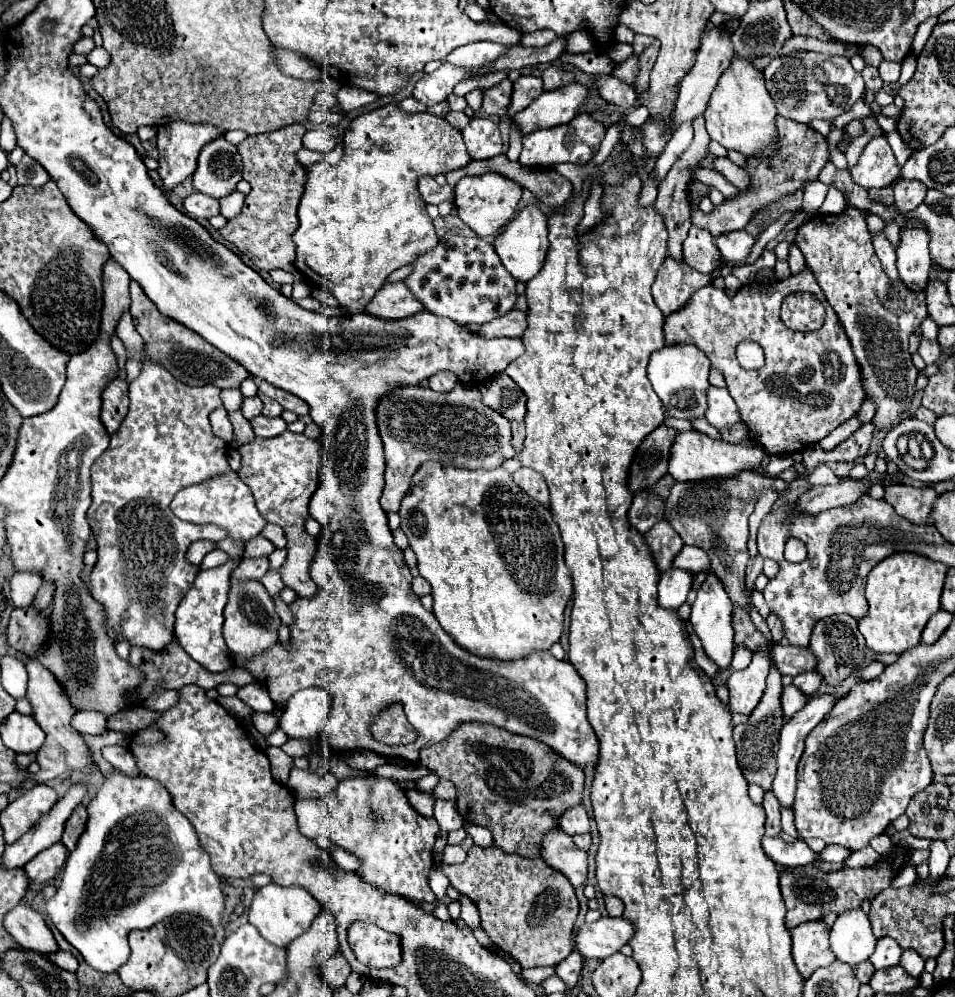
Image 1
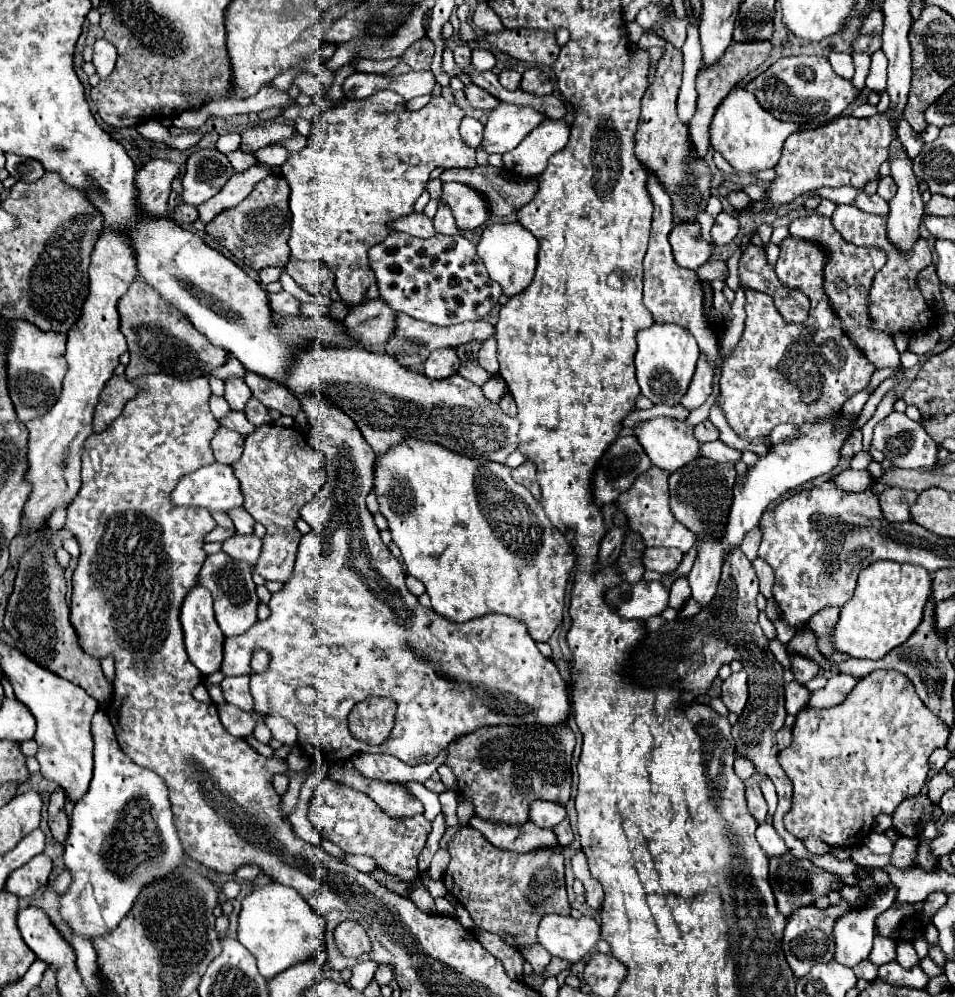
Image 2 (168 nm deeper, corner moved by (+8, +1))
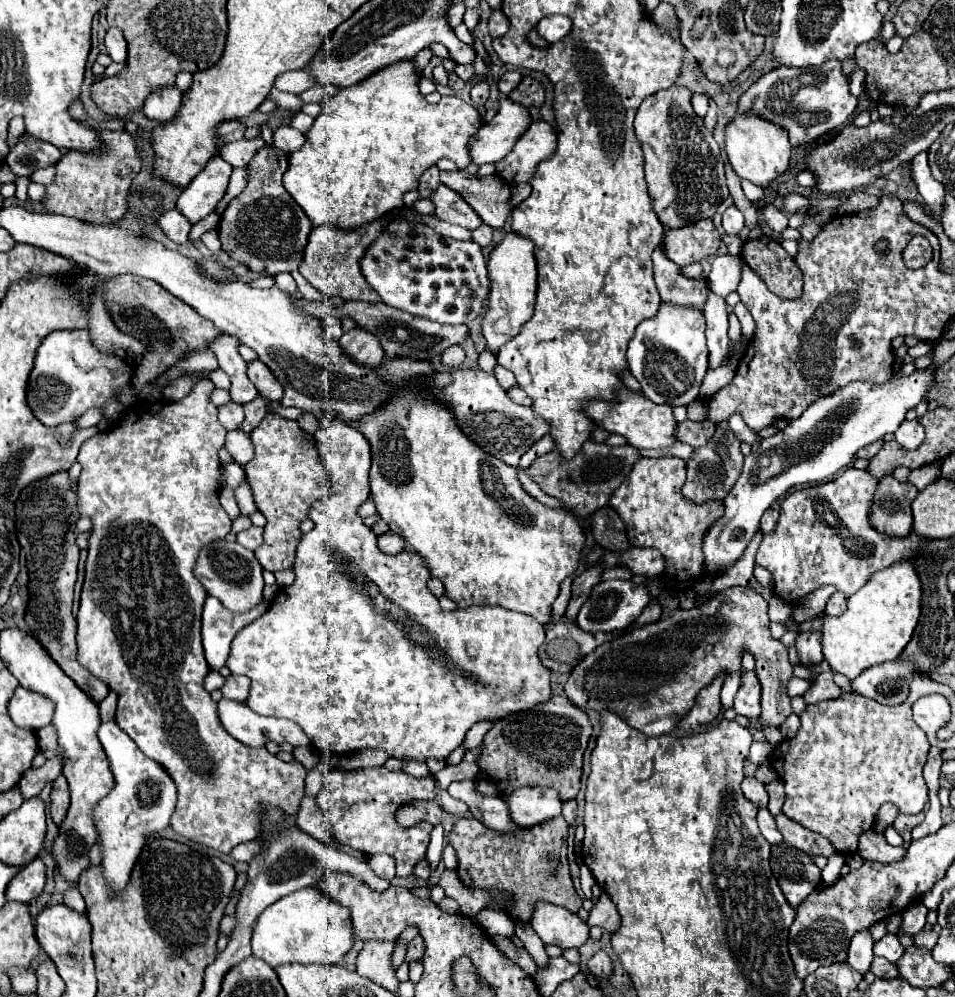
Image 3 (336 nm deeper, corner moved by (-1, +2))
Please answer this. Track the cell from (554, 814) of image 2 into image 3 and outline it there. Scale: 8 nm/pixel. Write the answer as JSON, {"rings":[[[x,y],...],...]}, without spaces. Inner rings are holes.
{"rings":[[[524,786],[520,790],[514,790],[508,800],[508,812],[512,822],[516,826],[534,826],[544,820],[550,820],[560,814],[562,802],[556,790],[546,786]]]}

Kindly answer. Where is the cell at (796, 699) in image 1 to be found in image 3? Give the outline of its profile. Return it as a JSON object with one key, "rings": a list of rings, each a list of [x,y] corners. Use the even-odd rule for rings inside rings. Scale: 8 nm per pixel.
{"rings":[[[828,670],[828,672],[822,672],[822,674],[816,676],[816,680],[812,682],[812,686],[808,688],[808,692],[802,698],[806,700],[806,704],[816,704],[816,702],[822,702],[822,700],[840,698],[840,694],[842,694],[842,688],[836,686],[834,672]]]}

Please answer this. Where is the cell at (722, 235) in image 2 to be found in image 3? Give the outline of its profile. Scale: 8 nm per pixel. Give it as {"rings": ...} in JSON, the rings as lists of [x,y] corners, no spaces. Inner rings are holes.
{"rings":[[[730,206],[724,214],[722,214],[722,226],[726,230],[726,234],[738,234],[744,226],[744,216],[736,206]]]}

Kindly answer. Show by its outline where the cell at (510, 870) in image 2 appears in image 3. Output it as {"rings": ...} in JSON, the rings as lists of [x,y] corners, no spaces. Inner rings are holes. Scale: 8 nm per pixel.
{"rings":[[[466,816],[454,824],[448,836],[458,854],[458,876],[462,884],[470,888],[498,888],[512,892],[516,906],[512,906],[510,914],[520,920],[530,920],[536,900],[564,906],[570,912],[580,910],[582,900],[572,886],[568,870],[566,838],[568,822],[564,822],[564,816],[542,822],[540,826],[524,828],[524,834],[496,834],[496,830],[488,830],[476,818]]]}

